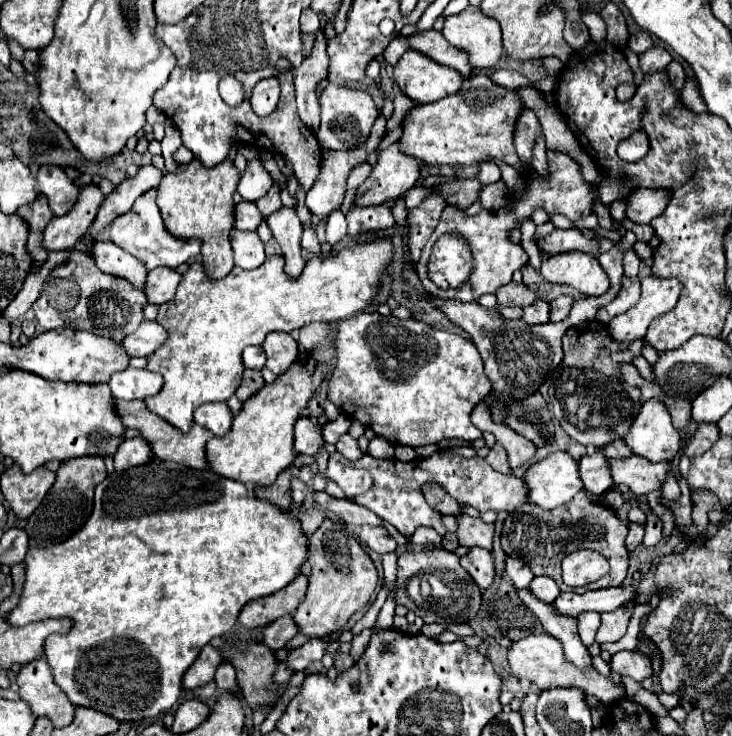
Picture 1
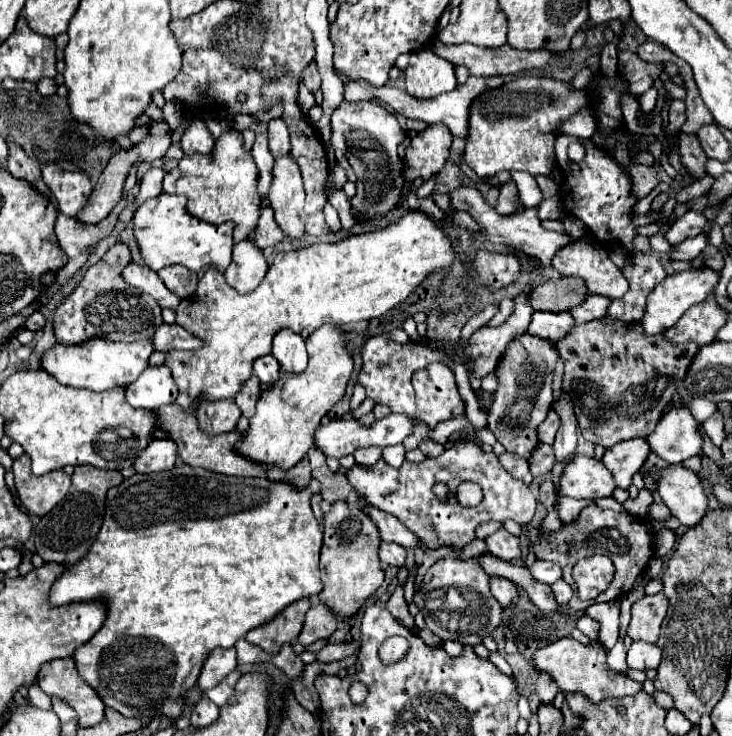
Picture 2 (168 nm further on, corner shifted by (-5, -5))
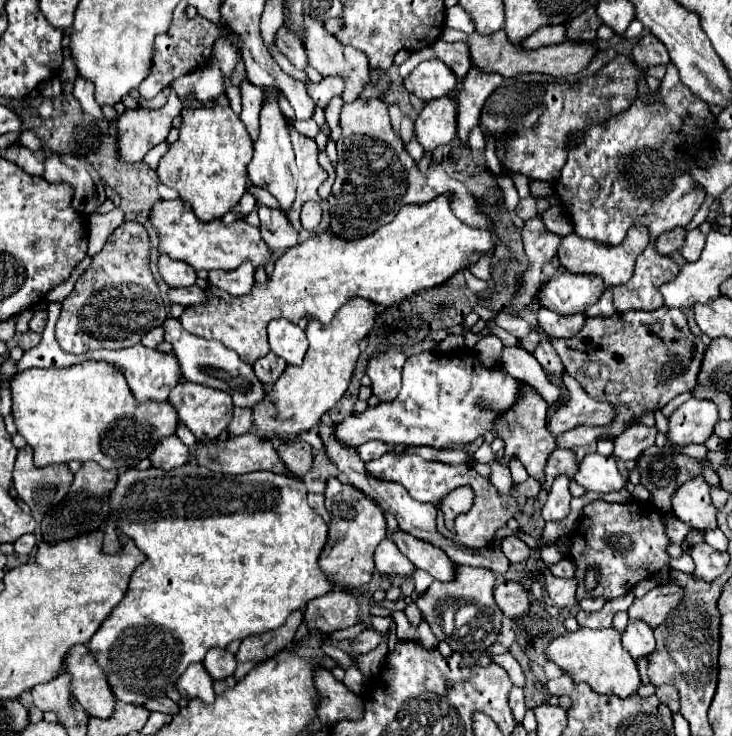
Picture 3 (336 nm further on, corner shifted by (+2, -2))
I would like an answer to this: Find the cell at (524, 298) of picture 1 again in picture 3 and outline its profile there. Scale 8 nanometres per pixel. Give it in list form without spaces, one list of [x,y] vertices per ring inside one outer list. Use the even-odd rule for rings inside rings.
[[[562,270],[540,286],[538,298],[542,306],[552,312],[576,314],[596,304],[604,290],[606,284],[600,276],[572,274],[568,270]]]

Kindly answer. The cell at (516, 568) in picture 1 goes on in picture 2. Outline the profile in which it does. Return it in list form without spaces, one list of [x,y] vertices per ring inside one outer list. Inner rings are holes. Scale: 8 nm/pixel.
[[[533,561],[533,563],[527,563],[527,569],[529,569],[529,573],[535,581],[541,581],[541,583],[547,583],[547,585],[561,579],[559,565],[551,563],[551,561]]]

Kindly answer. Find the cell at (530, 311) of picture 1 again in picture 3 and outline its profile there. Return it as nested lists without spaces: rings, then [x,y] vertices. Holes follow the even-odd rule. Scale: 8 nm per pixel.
[[[542,308],[538,312],[538,322],[540,322],[540,328],[546,334],[550,334],[552,338],[570,338],[582,330],[582,326],[586,322],[586,314],[580,312],[574,316],[560,316],[556,312]]]

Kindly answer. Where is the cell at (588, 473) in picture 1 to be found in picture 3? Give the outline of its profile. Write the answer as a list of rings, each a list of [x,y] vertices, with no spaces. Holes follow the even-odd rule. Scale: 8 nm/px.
[[[634,424],[626,428],[626,432],[622,432],[618,440],[614,440],[614,456],[622,460],[636,460],[646,448],[656,442],[656,434],[656,426],[650,428],[644,424]]]

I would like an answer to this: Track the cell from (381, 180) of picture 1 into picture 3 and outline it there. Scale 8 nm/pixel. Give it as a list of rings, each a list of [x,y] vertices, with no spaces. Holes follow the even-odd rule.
[[[450,94],[426,102],[416,120],[416,138],[426,152],[440,144],[450,144],[456,138],[456,116],[458,106]]]

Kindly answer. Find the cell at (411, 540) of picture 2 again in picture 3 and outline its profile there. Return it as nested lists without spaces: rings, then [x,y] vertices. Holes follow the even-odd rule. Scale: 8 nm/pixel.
[[[406,532],[388,534],[390,540],[394,540],[402,554],[420,570],[428,572],[432,578],[440,582],[454,580],[454,568],[456,564],[446,556],[446,552],[434,544],[428,544],[424,540],[418,540],[414,536],[406,536]]]

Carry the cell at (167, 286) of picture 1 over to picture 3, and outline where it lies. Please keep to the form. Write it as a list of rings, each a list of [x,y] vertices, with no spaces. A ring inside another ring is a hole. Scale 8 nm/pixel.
[[[162,254],[158,260],[158,268],[160,268],[160,274],[166,280],[166,284],[170,284],[172,288],[192,286],[196,282],[196,270],[186,262],[172,260],[170,256]]]

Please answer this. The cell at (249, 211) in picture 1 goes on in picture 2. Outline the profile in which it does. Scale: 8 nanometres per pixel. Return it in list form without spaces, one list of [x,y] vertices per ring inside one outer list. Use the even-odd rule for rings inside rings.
[[[263,207],[259,221],[257,221],[257,227],[253,231],[253,243],[257,247],[265,249],[269,245],[277,245],[281,239],[283,239],[283,235],[273,219],[273,211],[269,211],[269,207]]]

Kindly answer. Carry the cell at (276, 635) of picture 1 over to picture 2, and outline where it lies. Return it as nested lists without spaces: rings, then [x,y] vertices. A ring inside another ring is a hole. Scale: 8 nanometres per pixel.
[[[321,603],[313,605],[305,615],[305,623],[303,623],[301,635],[297,637],[297,643],[311,645],[317,639],[327,639],[335,631],[335,627],[337,627],[335,615]]]

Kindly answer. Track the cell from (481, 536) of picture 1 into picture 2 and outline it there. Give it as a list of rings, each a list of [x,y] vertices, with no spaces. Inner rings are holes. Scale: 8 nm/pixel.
[[[505,529],[495,531],[493,535],[485,537],[485,545],[487,551],[499,559],[519,559],[521,557],[521,549],[519,549],[519,539],[511,533],[507,533]]]

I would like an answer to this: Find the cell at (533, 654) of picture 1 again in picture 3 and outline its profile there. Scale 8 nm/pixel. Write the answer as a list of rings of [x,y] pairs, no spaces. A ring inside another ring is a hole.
[[[580,628],[578,632],[570,632],[568,636],[560,636],[550,642],[548,658],[556,662],[566,674],[570,674],[576,682],[586,682],[598,694],[616,694],[626,698],[638,690],[642,682],[638,682],[636,660],[622,648],[622,634],[612,628],[588,630]]]

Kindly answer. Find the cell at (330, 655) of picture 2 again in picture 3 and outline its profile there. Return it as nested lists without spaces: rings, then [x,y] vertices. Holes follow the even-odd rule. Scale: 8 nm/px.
[[[368,628],[368,630],[364,630],[358,638],[352,640],[352,648],[354,648],[354,652],[358,652],[358,654],[368,654],[368,652],[372,652],[374,648],[378,648],[380,642],[382,642],[382,634],[380,634],[378,630],[374,630],[374,628]]]

